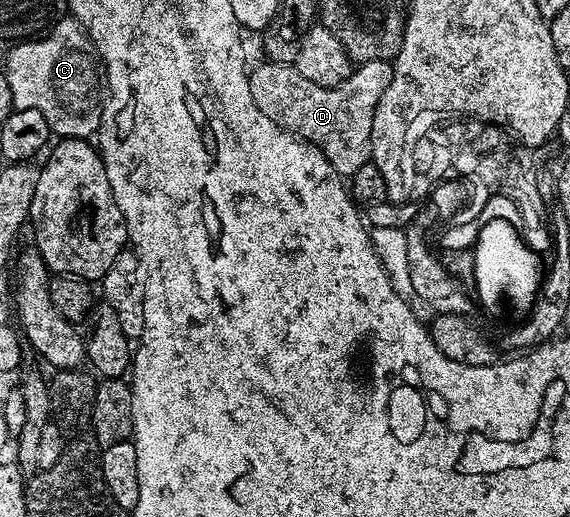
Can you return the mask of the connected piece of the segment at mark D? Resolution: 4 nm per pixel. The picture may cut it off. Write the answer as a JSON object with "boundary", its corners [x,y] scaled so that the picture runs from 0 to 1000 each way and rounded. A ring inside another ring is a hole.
{"boundary":[[[639,116],[618,137],[612,153],[588,170],[556,166],[556,159],[542,159],[542,151],[528,151],[528,143],[509,124],[460,122],[439,133],[437,174],[444,182],[444,197],[451,197],[451,213],[458,213],[465,228],[486,236],[486,244],[512,255],[525,269],[551,279],[570,298],[570,306],[588,323],[588,331],[604,344],[614,344],[626,327],[651,309],[654,221],[661,213],[668,182],[675,182],[675,166],[682,166],[689,151],[688,118]]]}

